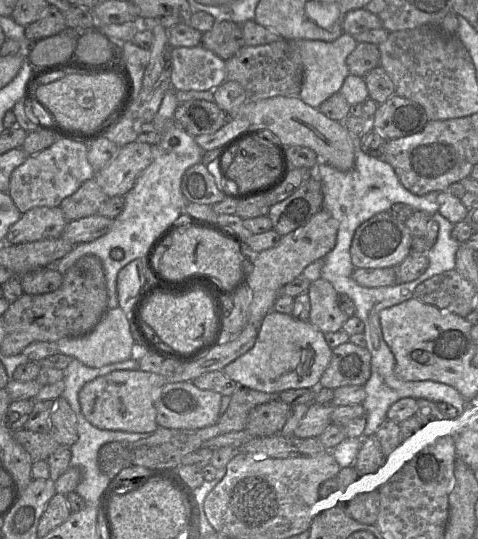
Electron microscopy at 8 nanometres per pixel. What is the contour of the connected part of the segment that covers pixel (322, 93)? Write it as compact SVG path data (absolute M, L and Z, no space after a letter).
M343 33L332 42L321 40L288 40L295 47L303 64L303 81L298 97L307 105L318 108L332 94L340 92L344 80L349 74L347 57L358 43L352 35Z

